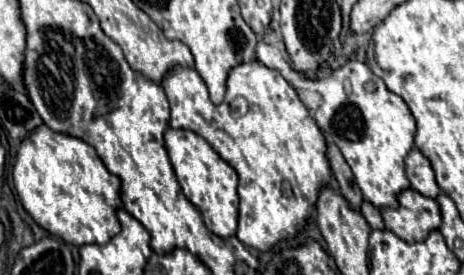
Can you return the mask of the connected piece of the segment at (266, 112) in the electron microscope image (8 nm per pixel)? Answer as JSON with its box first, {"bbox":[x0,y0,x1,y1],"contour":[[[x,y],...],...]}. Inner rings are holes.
{"bbox":[162,60,334,250],"contour":[[[260,60],[236,64],[228,74],[226,96],[218,106],[210,102],[204,80],[200,80],[198,72],[188,66],[172,66],[162,80],[162,88],[170,102],[170,126],[192,130],[202,136],[220,154],[220,158],[238,172],[240,204],[236,236],[242,244],[256,250],[268,250],[272,244],[282,238],[290,238],[306,224],[308,214],[314,212],[318,190],[330,184],[334,178],[324,154],[326,142],[318,124],[308,114],[296,90],[278,70],[264,66]]]}

